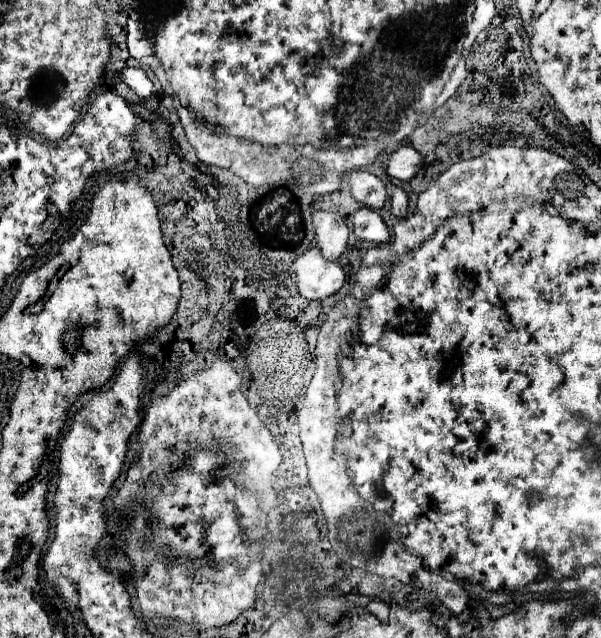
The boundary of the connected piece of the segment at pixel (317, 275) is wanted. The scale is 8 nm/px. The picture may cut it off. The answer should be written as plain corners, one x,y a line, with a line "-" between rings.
310,248
308,252
304,252
302,256
298,256
294,260
294,272
296,272
296,278
298,278
298,290
304,298
308,300
322,300
322,298
328,298
332,294
336,294
342,284
344,284
344,270
340,268
338,262
328,262
320,256
320,250
318,248

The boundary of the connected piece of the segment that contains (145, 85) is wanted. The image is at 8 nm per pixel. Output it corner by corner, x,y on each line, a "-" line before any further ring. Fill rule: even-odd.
124,68
122,72
116,74
120,74
118,78
124,80
140,98
148,98
152,94
152,82
142,68

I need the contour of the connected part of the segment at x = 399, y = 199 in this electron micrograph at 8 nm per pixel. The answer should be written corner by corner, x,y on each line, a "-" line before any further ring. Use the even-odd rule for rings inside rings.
394,186
390,200
392,200
392,214
398,218
404,218
408,214
408,194
402,188

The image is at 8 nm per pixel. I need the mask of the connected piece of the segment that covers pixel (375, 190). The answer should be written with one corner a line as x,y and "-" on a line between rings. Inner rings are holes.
354,170
354,172
348,174
348,182
350,182
352,196
360,204
364,204
368,208
380,210
384,206
384,202
388,200
386,184
380,178
376,178
374,174
370,174
370,172

